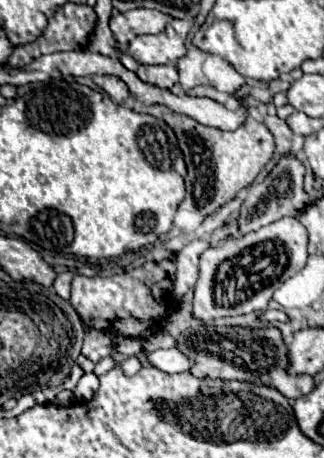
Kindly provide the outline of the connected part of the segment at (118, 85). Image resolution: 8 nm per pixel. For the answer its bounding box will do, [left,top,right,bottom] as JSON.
[92,75,130,103]

